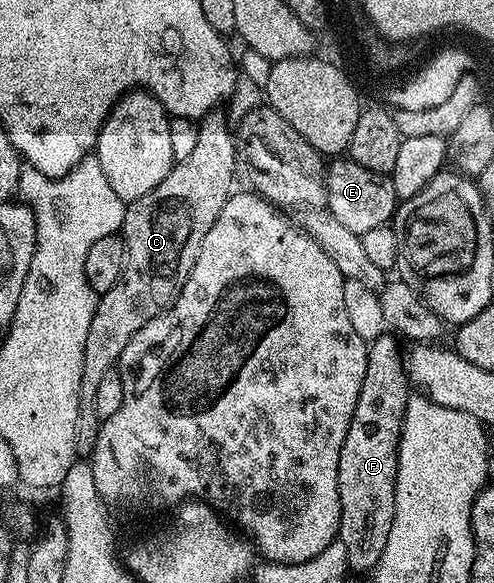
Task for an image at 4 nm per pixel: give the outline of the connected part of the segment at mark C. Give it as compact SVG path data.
M221 110L210 111L199 119L195 149L182 162L175 162L174 167L140 200L129 203L120 231L126 242L126 263L124 272L107 294L101 295L98 307L92 316L92 324L88 324L88 340L84 340L84 364L80 372L80 392L78 393L78 411L76 412L76 436L74 437L74 453L78 456L89 456L96 448L96 436L100 419L96 412L96 384L104 377L104 372L115 369L120 352L128 345L128 340L148 324L148 320L156 320L180 296L188 276L192 272L192 264L196 264L196 256L200 256L200 244L204 244L204 236L208 236L208 228L216 224L216 216L224 212L224 204L228 204L230 195L235 189L234 169L240 166L240 155L237 151L236 138L228 120Z

